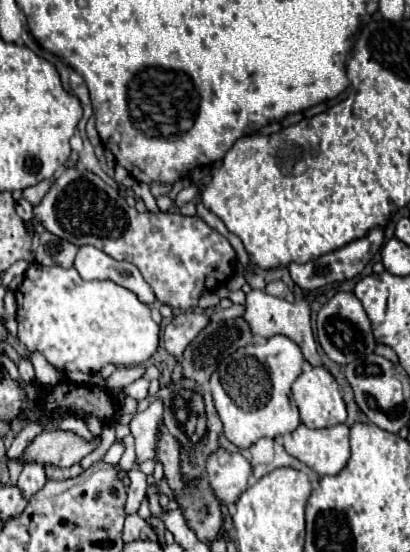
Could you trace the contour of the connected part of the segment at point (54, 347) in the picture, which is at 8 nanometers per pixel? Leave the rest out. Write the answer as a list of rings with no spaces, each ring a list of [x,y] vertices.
[[[32,263],[28,267],[28,271],[24,273],[24,283],[16,289],[16,301],[18,301],[18,337],[20,341],[28,347],[28,351],[40,351],[52,365],[56,365],[60,371],[68,373],[68,371],[82,371],[82,373],[98,373],[104,365],[114,363],[114,365],[142,365],[144,361],[148,361],[154,351],[158,349],[158,335],[160,335],[160,325],[154,323],[154,319],[150,317],[150,307],[146,303],[142,303],[132,291],[112,283],[112,281],[84,281],[78,271],[74,267],[64,269],[60,265],[52,265],[52,267],[44,267],[38,263]]]

